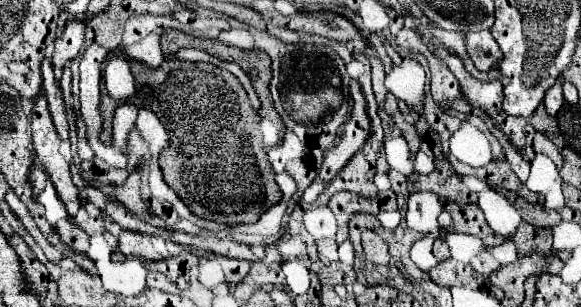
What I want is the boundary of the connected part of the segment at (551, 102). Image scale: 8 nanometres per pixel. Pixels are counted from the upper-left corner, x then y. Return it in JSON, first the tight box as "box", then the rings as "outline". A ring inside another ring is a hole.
{"box":[543,77,563,115],"outline":[[[561,77],[557,79],[557,83],[549,89],[549,93],[545,95],[545,99],[543,99],[543,105],[545,105],[545,109],[547,109],[547,113],[549,115],[557,115],[559,113],[559,109],[561,109],[561,105],[563,105],[563,93],[561,93]]]}

